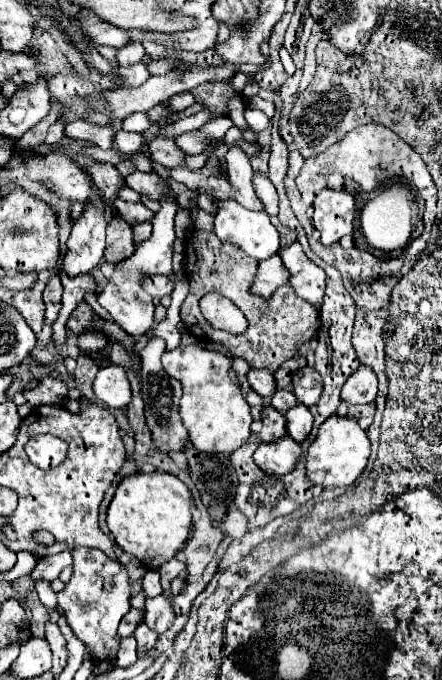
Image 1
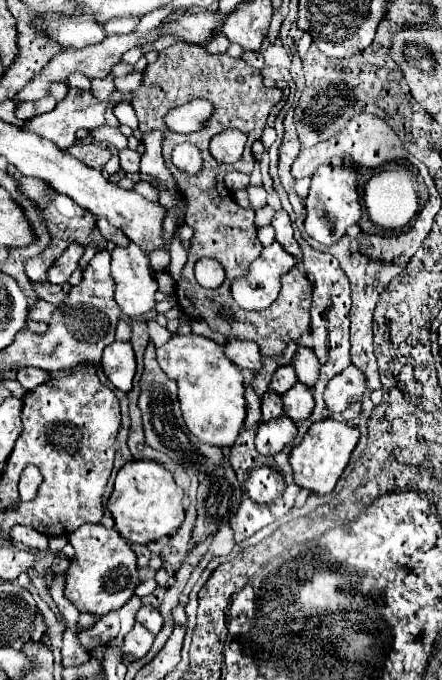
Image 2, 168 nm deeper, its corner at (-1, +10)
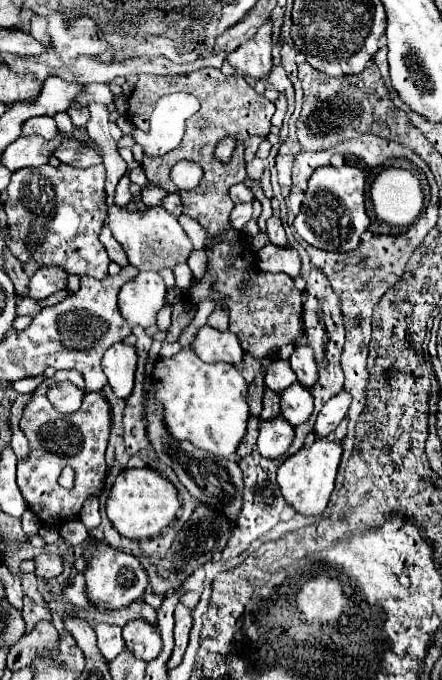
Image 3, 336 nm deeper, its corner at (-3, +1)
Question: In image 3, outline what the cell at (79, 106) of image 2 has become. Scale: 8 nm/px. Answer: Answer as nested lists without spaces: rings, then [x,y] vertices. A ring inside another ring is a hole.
[[[75,127],[73,135],[59,131],[53,139],[43,139],[41,135],[23,135],[15,143],[11,143],[7,151],[3,151],[1,165],[5,165],[9,171],[17,171],[23,167],[43,167],[49,163],[49,157],[55,153],[55,149],[67,139],[87,141],[87,129]]]

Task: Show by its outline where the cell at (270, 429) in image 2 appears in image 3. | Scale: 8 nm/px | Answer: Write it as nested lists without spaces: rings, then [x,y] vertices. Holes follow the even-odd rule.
[[[281,415],[275,419],[269,419],[269,421],[261,421],[257,449],[267,459],[281,457],[289,449],[293,435],[295,435],[293,427]]]

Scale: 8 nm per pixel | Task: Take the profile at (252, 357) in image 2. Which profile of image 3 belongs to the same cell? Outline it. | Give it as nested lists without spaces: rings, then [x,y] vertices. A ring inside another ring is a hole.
[[[209,325],[201,327],[197,333],[197,339],[191,347],[197,351],[197,355],[205,363],[229,363],[229,365],[239,365],[243,361],[243,347],[239,339],[231,331],[217,331]]]

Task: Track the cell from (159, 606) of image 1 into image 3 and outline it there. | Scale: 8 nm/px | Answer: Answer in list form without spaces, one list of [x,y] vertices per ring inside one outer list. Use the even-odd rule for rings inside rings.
[[[131,619],[123,627],[123,639],[127,649],[145,661],[155,659],[163,647],[163,639],[157,625],[151,625],[145,619]]]

